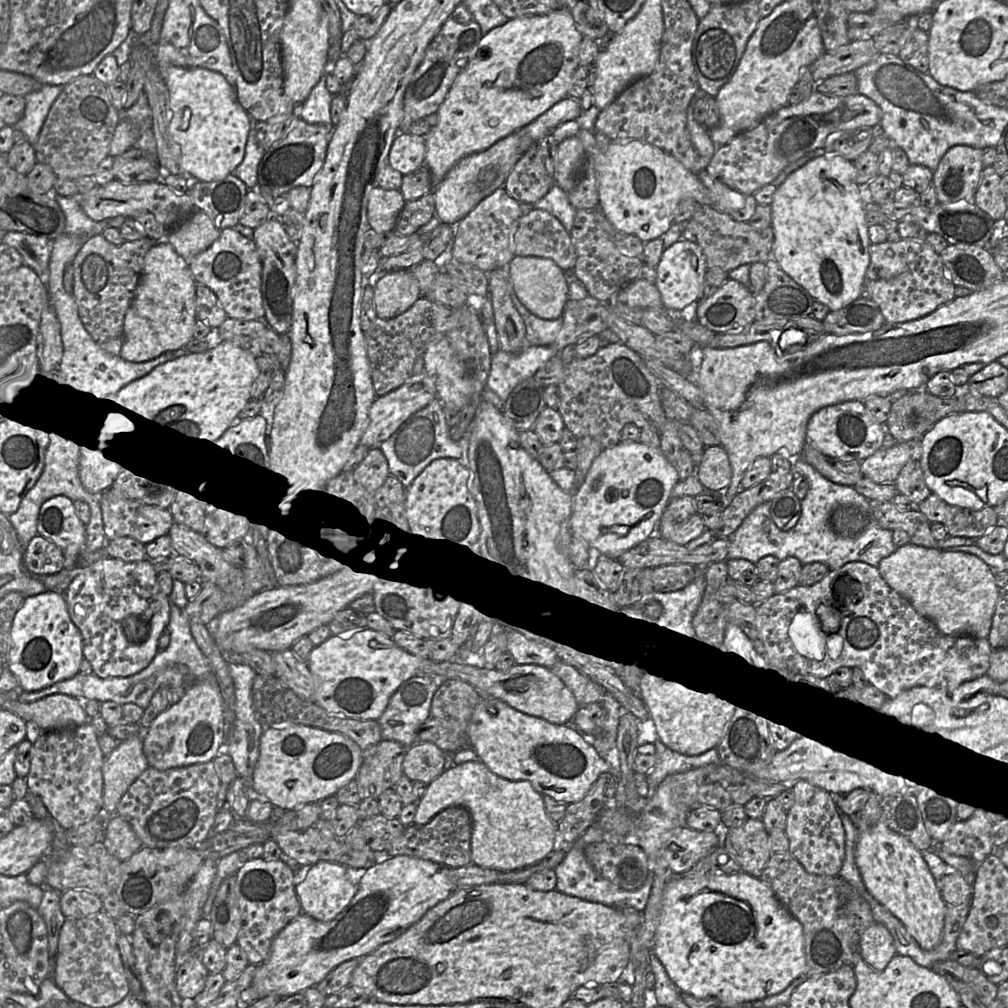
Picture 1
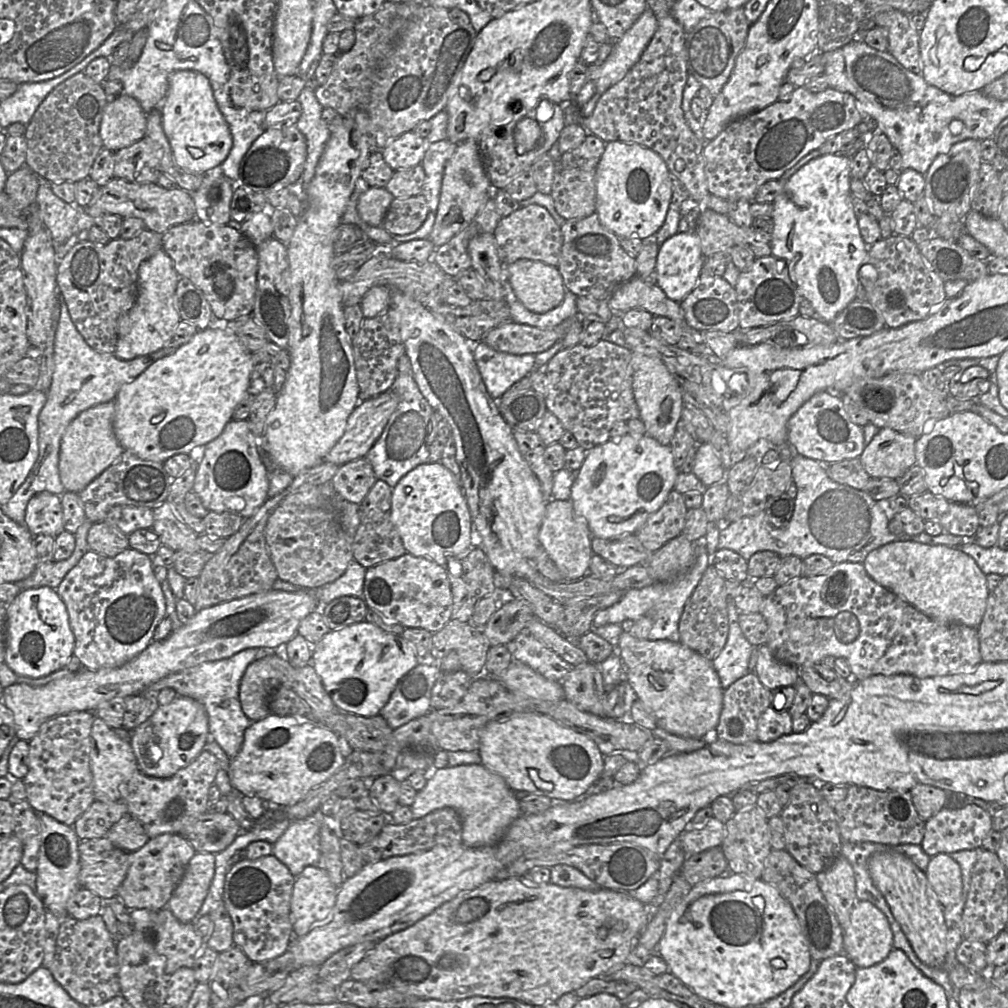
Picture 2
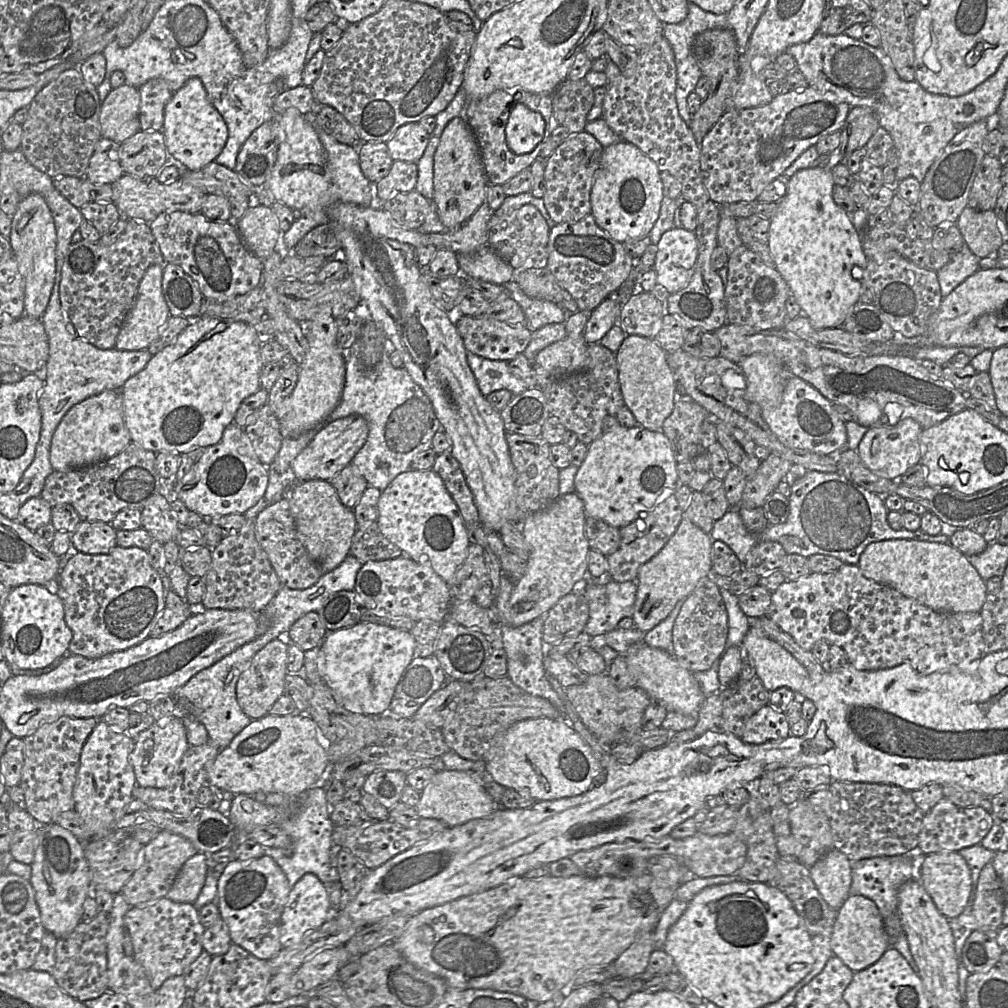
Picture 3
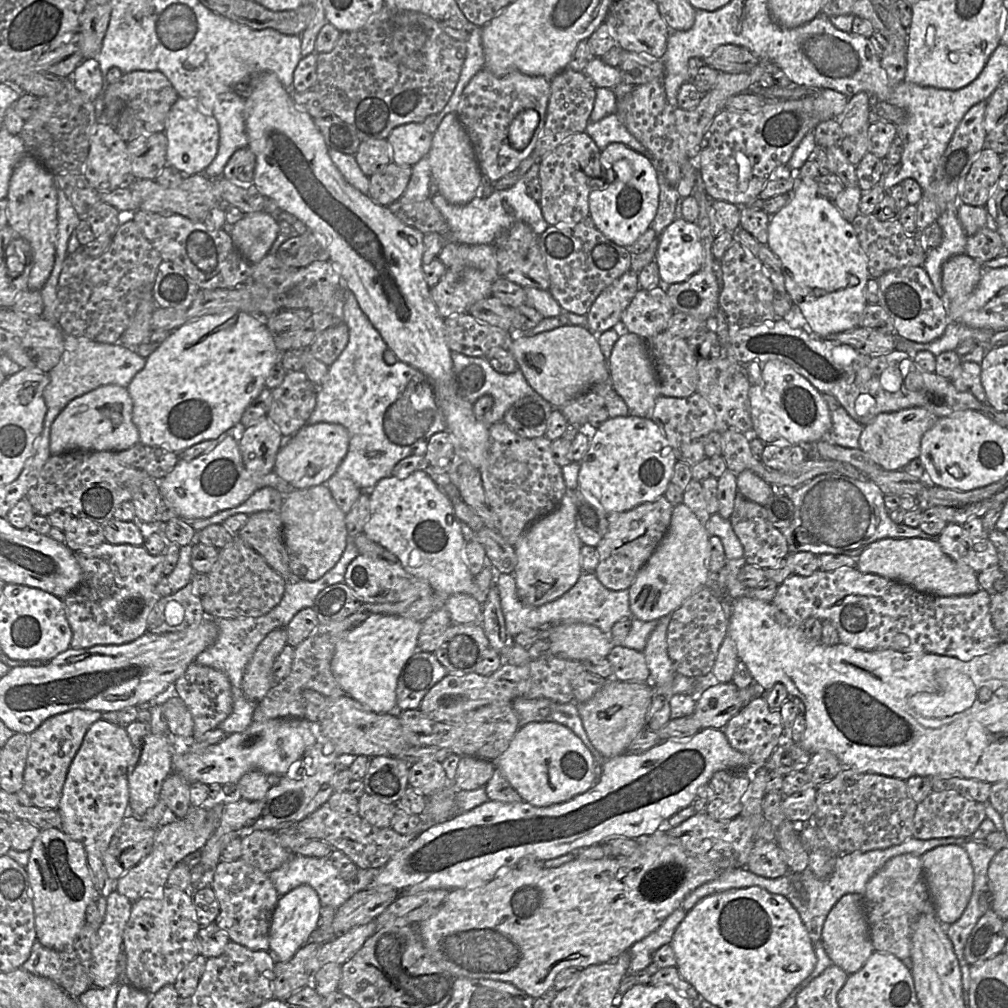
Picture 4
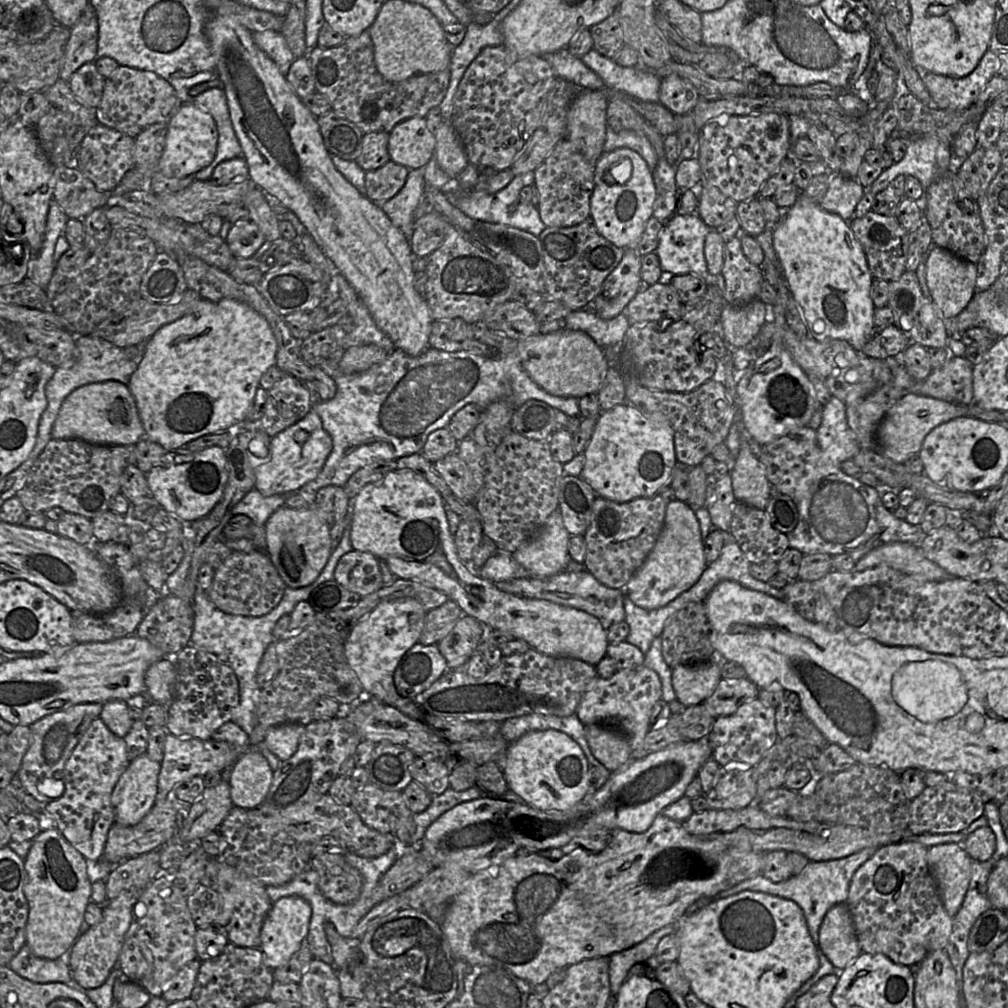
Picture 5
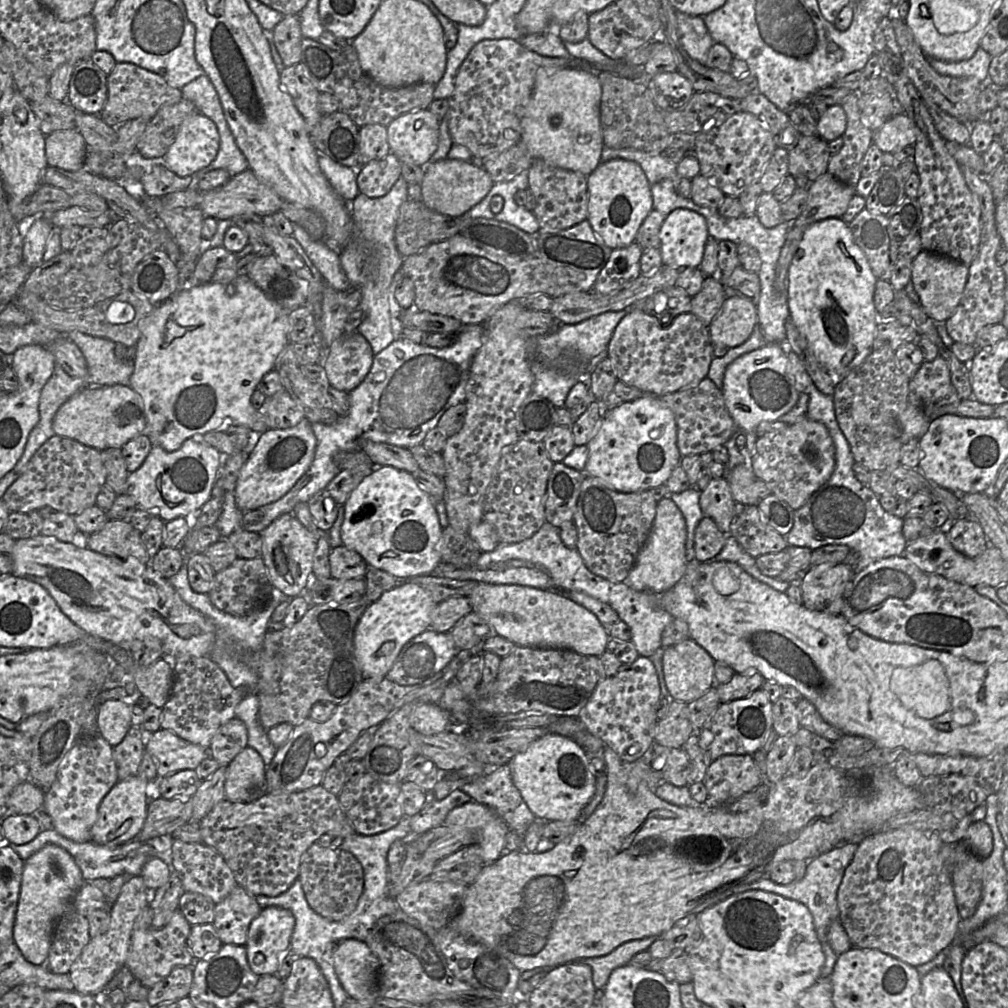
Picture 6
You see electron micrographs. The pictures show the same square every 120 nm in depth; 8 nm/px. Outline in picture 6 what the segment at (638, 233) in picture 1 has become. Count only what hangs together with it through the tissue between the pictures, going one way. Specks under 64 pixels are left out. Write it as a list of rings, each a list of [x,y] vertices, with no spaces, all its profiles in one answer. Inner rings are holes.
[[[621,158],[599,163],[587,176],[587,184],[587,220],[595,234],[611,249],[633,243],[642,222],[653,209],[651,185],[641,166]]]

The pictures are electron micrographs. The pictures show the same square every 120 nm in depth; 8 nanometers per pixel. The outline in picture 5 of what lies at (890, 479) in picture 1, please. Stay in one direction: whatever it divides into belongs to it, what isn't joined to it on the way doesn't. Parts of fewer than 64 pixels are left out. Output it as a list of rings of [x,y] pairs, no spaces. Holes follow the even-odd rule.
[[[907,394],[899,399],[885,414],[876,431],[876,449],[896,463],[903,464],[910,456],[918,454],[926,435],[936,426],[951,419],[967,416],[968,405]]]

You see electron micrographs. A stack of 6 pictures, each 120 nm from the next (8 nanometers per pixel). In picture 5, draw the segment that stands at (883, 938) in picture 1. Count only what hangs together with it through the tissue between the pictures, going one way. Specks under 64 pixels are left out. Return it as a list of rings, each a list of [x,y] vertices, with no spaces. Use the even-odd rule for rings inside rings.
[[[846,903],[836,904],[828,910],[820,925],[819,943],[836,971],[848,967],[862,953]]]

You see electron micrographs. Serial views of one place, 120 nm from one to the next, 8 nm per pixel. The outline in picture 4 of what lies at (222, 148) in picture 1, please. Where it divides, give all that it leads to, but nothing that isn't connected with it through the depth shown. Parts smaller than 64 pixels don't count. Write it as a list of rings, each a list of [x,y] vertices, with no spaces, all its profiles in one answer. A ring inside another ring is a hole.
[[[178,98],[168,113],[165,135],[167,165],[177,168],[181,173],[203,174],[218,153],[220,138],[218,122],[195,98]]]

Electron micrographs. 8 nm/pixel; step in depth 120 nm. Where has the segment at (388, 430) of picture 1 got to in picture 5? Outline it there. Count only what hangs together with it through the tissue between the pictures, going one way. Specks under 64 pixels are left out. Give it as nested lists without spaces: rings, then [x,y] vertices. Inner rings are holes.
[[[307,382],[307,386],[311,394],[311,410],[302,420],[271,438],[269,460],[255,469],[254,488],[264,496],[289,494],[299,490],[318,476],[332,451],[332,438],[323,428],[315,410],[320,401],[319,394],[314,383]]]

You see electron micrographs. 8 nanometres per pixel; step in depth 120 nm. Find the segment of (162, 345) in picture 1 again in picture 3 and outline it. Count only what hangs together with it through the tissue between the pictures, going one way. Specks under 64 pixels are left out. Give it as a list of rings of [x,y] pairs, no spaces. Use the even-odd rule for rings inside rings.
[[[151,265],[141,279],[134,304],[127,314],[116,338],[115,348],[125,351],[146,350],[159,338],[160,331],[169,319],[170,312],[162,293],[164,265]]]

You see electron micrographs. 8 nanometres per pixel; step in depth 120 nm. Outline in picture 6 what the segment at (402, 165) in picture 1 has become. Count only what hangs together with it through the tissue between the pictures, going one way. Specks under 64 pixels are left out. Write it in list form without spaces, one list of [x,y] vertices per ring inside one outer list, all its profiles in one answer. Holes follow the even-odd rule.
[[[416,110],[395,118],[387,126],[390,153],[399,161],[425,167],[438,147],[440,120],[429,110]]]

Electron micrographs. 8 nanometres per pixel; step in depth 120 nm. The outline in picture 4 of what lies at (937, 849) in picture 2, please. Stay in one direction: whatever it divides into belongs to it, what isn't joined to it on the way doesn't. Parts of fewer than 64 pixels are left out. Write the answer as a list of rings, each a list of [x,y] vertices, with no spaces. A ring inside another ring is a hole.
[[[932,791],[917,804],[913,837],[920,840],[934,838],[971,838],[986,818],[985,805],[953,791]]]

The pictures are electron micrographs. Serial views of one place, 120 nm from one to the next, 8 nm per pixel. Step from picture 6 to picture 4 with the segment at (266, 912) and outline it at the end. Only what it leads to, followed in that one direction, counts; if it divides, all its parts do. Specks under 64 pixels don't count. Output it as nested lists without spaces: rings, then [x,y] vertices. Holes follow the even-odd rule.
[[[302,884],[279,897],[269,930],[269,952],[274,956],[275,962],[289,960],[309,941],[311,933],[319,926],[321,907],[317,892],[307,884]]]

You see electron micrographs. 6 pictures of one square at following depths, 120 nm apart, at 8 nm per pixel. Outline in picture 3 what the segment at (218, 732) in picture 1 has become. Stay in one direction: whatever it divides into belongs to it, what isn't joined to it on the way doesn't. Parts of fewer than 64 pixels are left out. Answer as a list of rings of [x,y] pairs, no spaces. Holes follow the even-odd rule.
[[[168,716],[155,721],[149,729],[139,734],[131,754],[131,764],[135,773],[136,786],[167,787],[189,747],[186,729],[178,717]]]

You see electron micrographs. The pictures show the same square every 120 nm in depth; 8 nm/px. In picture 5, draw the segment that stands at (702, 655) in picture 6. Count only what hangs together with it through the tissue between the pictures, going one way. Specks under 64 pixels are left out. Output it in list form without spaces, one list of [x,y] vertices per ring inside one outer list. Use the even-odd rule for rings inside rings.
[[[709,659],[696,665],[672,668],[672,686],[676,699],[684,706],[703,703],[715,691],[721,677],[722,659]]]

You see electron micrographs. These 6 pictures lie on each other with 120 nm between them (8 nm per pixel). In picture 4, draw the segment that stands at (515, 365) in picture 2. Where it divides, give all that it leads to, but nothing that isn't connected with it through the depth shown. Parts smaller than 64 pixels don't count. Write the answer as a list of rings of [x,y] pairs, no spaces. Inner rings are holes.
[[[451,353],[453,374],[457,384],[458,394],[466,401],[474,404],[483,395],[493,397],[493,405],[490,411],[485,413],[482,421],[494,424],[503,420],[507,410],[518,400],[538,394],[527,382],[522,371],[518,368],[510,374],[502,374],[495,371],[482,357],[470,357],[460,353]]]

